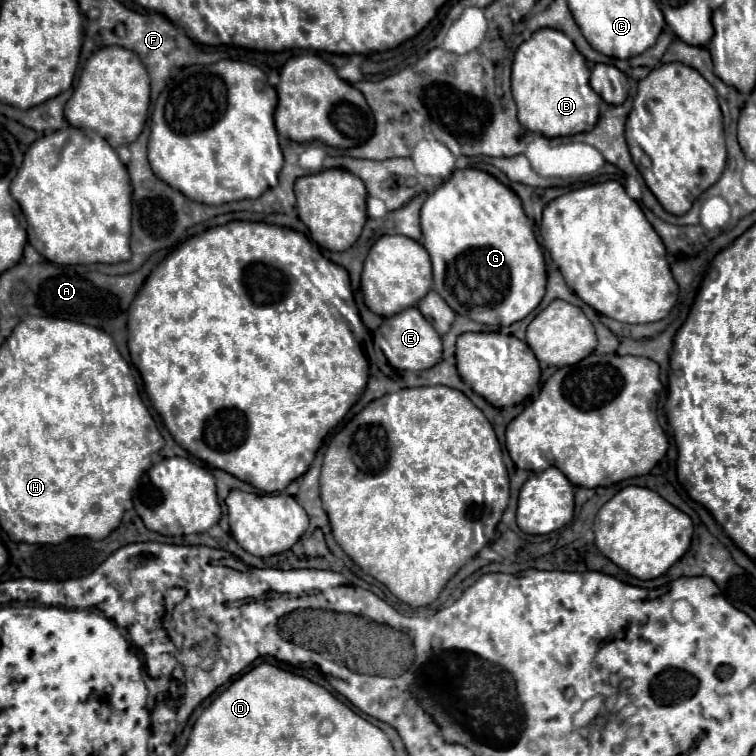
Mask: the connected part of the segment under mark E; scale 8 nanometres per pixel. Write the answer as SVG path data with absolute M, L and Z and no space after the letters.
M410 307L384 319L384 323L376 329L374 341L384 351L388 363L398 371L422 371L434 367L442 359L442 341L440 335L430 327L418 307Z

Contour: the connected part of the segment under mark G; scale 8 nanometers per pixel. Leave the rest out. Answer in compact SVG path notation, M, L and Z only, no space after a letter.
M472 167L456 169L454 175L424 201L420 227L422 245L432 259L434 291L438 291L458 315L486 325L512 325L540 305L546 289L546 263L532 221L526 217L518 195L490 173Z

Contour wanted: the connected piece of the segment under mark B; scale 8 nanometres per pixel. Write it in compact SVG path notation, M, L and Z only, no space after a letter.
M538 29L528 41L524 41L514 57L512 65L512 95L518 107L518 121L534 133L544 137L566 137L582 131L592 131L600 113L600 95L590 87L590 69L586 59L578 53L570 37L558 29Z

